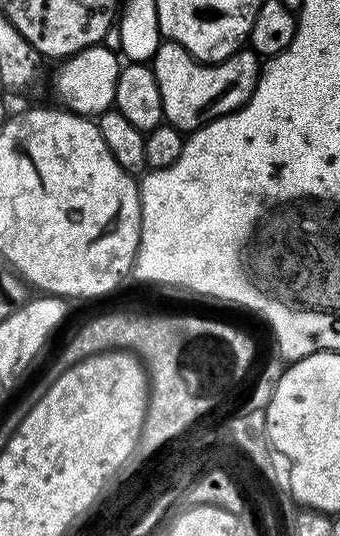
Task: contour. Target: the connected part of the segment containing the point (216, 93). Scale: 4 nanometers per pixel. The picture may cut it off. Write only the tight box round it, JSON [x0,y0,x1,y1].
[153,42,261,134]

